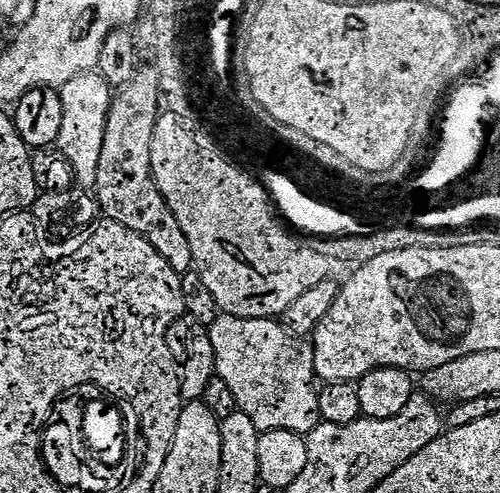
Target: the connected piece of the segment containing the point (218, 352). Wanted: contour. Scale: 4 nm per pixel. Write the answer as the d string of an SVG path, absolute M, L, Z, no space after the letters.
M223 313L208 327L208 336L214 345L216 375L233 390L239 410L254 421L260 432L292 431L296 435L307 436L321 423L316 362L312 344L307 338L293 335L283 322L276 319L243 319Z

